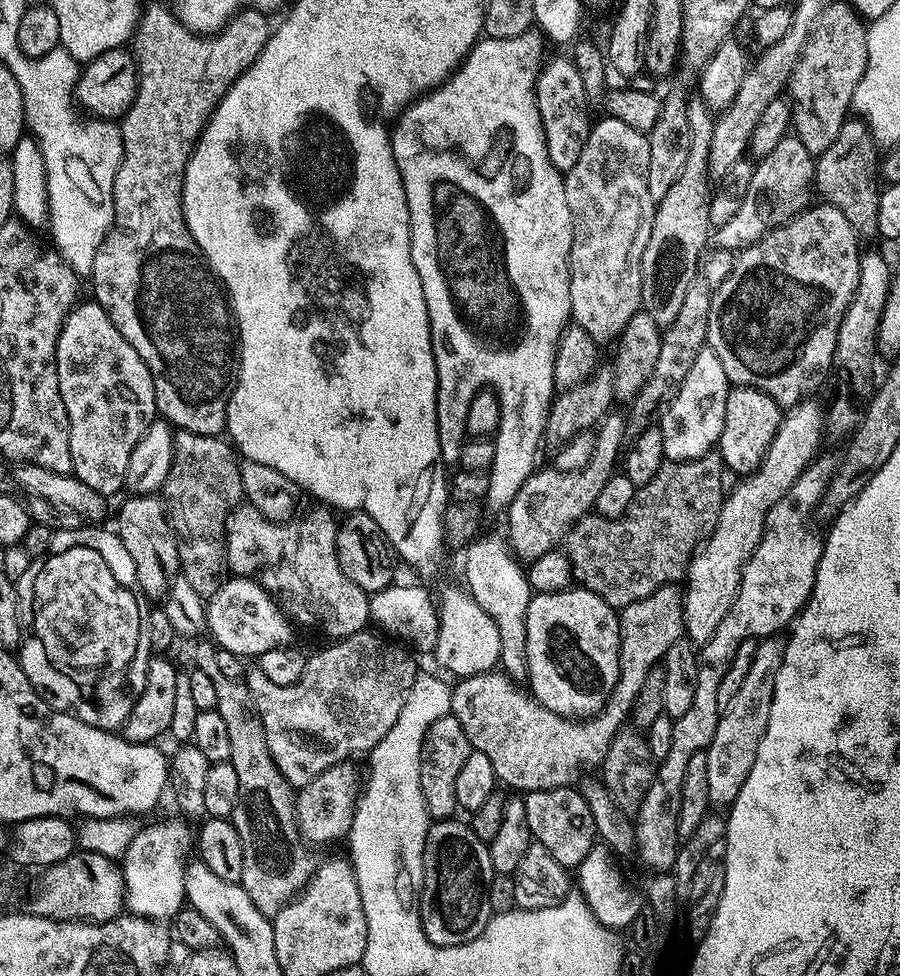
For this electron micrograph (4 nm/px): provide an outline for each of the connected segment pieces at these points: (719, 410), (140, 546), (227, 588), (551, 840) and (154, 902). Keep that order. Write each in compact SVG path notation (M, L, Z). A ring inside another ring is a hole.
M707 346L694 358L694 367L678 390L668 411L660 417L662 446L668 460L697 460L713 451L720 443L722 422L726 422L726 398L730 385L718 354Z
M159 495L127 497L129 500L120 508L120 541L126 546L126 554L134 558L134 566L138 574L138 586L144 591L145 597L163 598L168 595L170 575L168 564L179 565L178 542L176 533L172 531L172 521L165 501Z
M233 575L228 579L232 580L226 581L206 600L207 631L212 632L211 639L232 656L252 656L252 658L259 658L262 654L266 654L266 650L287 645L291 641L288 639L292 636L293 625L289 617L284 615L280 605L269 596L268 591L255 579L246 576Z
M572 786L538 790L527 793L524 801L526 802L526 822L530 822L533 841L546 846L546 850L550 850L550 854L554 854L554 859L564 868L579 869L580 863L586 858L586 854L590 854L590 850L598 840L594 818L590 814L590 806L584 799L583 791Z
M152 824L149 828L141 827L137 831L122 857L124 898L131 915L153 922L165 922L164 920L171 921L177 910L185 907L185 863L180 860L184 854L180 849L183 840L183 830L172 824Z

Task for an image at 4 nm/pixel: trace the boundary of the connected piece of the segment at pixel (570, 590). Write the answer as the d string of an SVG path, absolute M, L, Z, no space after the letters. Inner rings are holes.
M569 586L563 592L533 595L526 610L526 654L527 683L532 695L546 710L569 718L591 716L599 712L614 690L614 682L618 682L620 618L617 609L598 598L598 594L579 586Z

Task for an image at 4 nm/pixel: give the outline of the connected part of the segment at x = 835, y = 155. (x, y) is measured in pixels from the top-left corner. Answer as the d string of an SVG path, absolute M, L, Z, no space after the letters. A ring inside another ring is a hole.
M849 118L842 122L842 130L821 156L815 157L816 179L814 188L820 192L827 203L832 204L842 214L846 214L846 222L856 229L861 237L877 235L878 198L880 192L872 181L872 172L878 168L878 145L872 132L861 118Z

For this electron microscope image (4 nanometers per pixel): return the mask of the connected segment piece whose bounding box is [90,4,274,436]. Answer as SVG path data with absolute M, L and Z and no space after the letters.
M152 4L149 8L147 5L141 11L140 19L136 22L136 31L133 32L130 41L130 51L132 57L136 59L136 75L138 77L136 97L132 107L128 109L127 114L122 118L122 123L119 125L120 136L124 139L124 153L112 187L114 214L116 215L114 224L117 229L121 228L124 232L113 230L108 233L98 250L98 254L94 254L94 266L90 277L92 292L96 295L93 296L95 303L102 305L110 318L110 322L114 322L114 326L118 326L122 338L126 338L126 342L130 342L130 346L134 346L134 350L138 350L138 358L142 358L142 362L146 362L146 366L150 370L152 381L156 387L157 413L167 420L173 429L202 434L203 436L220 436L225 431L228 423L228 400L232 396L233 390L236 389L236 377L240 375L238 329L234 323L234 312L230 307L225 289L220 281L216 279L212 269L208 267L204 257L200 255L200 248L194 242L194 238L186 226L186 218L184 217L184 171L188 165L188 159L191 158L192 152L196 149L196 141L199 140L200 135L204 133L204 128L212 119L213 110L219 108L222 98L232 89L236 79L243 75L245 70L262 54L266 42L274 31L273 25L271 23L268 25L268 20L269 17L261 12L259 8L249 6L243 9L235 18L229 19L221 27L225 28L220 33L217 31L215 34L201 34L186 27L169 5L168 8L164 4Z

